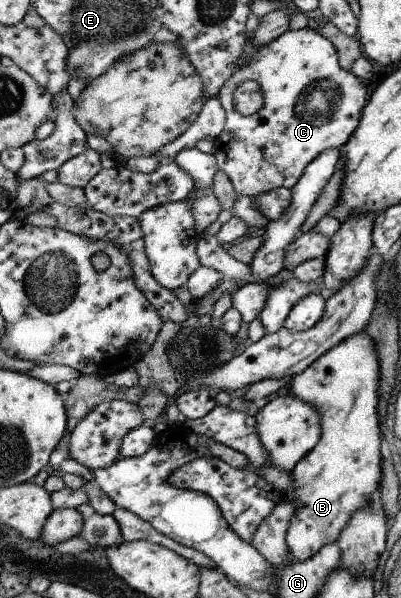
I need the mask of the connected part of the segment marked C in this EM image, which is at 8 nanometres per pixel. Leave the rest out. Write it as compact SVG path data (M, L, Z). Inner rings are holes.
M314 26L288 30L267 44L262 44L251 60L230 76L217 95L226 110L227 120L218 138L213 156L219 169L230 179L235 192L253 198L270 193L273 189L291 190L302 177L305 167L326 150L339 149L345 145L358 127L364 106L369 99L368 89L352 71L342 69L334 44ZM256 80L263 91L264 105L251 116L235 110L234 88L243 81Z

